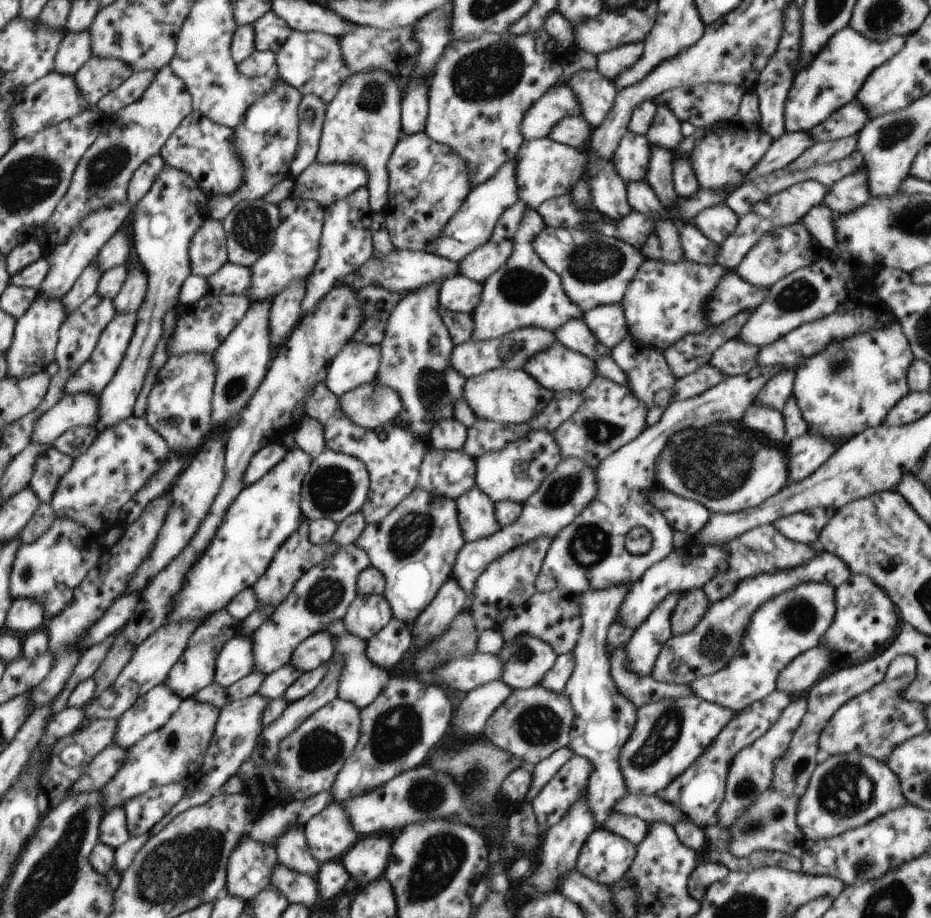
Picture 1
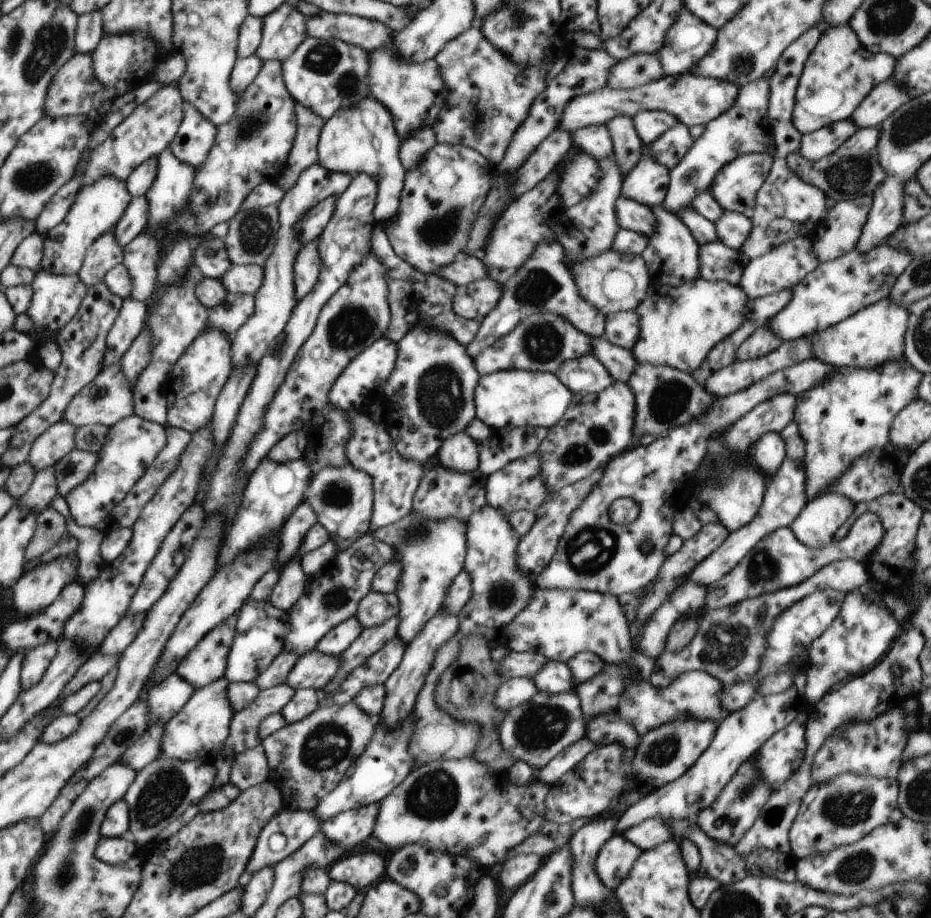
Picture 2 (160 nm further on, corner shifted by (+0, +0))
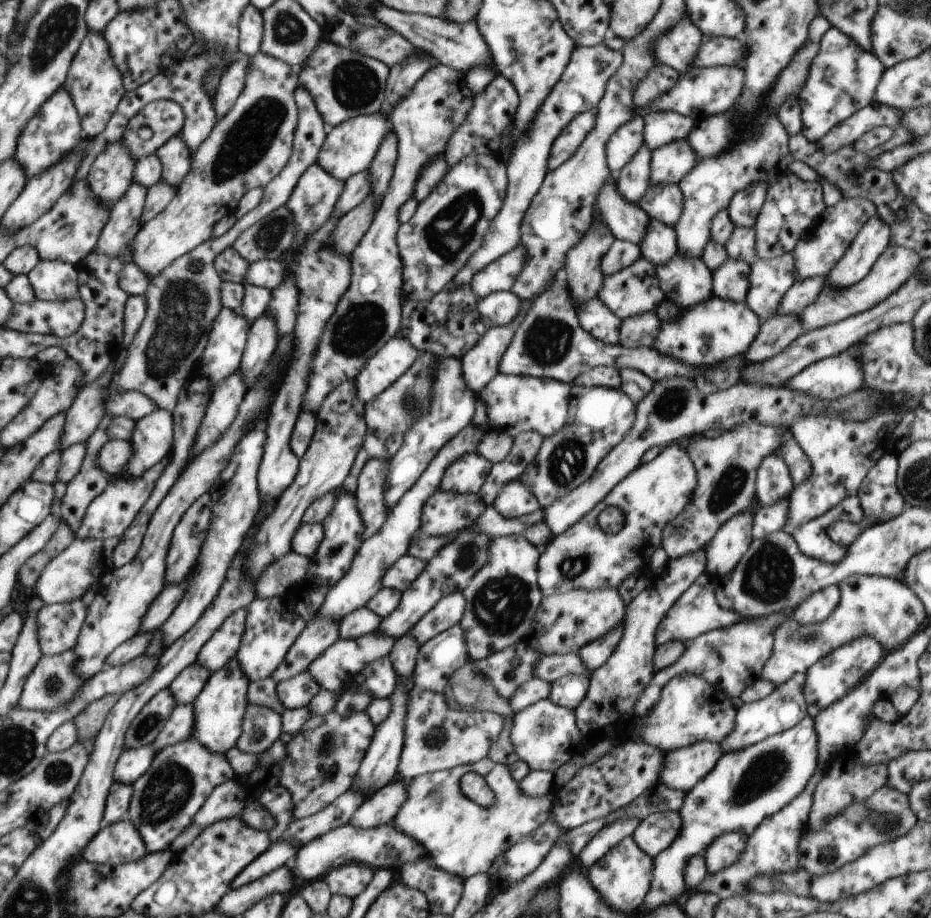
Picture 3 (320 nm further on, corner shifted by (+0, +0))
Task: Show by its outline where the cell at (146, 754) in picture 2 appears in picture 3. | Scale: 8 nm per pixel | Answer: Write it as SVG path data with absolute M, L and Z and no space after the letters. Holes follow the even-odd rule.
M193 704L178 705L170 715L163 731L154 742L157 752L165 746L191 738L194 730L195 714Z

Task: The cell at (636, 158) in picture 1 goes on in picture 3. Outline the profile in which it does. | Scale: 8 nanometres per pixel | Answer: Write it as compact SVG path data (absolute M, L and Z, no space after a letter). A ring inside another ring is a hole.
M662 185L661 187L650 186L638 206L644 209L651 219L656 219L674 228L680 220L683 211L683 194L678 185Z

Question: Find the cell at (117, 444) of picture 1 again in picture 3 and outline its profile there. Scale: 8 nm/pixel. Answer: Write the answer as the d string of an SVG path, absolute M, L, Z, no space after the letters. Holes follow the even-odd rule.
M157 408L137 420L135 431L128 439L133 444L133 455L118 477L129 479L140 476L147 468L170 455L173 426L173 413L164 409Z

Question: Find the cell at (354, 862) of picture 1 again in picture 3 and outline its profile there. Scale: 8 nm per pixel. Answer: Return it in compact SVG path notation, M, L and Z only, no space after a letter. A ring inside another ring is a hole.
M346 863L330 869L321 878L333 895L353 899L358 896L372 880L374 869L362 863Z

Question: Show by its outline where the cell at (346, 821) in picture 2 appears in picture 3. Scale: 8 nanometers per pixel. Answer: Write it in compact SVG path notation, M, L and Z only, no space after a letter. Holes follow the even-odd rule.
M389 782L360 805L349 823L360 828L392 823L406 799L406 782Z

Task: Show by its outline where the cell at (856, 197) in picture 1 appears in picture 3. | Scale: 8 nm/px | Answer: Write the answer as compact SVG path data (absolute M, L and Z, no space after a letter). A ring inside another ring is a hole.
M844 198L833 207L826 207L816 223L808 228L808 233L799 238L793 250L795 280L803 281L810 277L826 278L829 270L844 256L860 229L875 215L877 210L872 201Z

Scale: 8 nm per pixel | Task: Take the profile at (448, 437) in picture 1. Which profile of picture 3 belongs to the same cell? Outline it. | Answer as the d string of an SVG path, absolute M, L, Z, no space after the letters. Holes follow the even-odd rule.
M477 452L463 455L445 470L439 488L454 495L478 495L492 465Z

